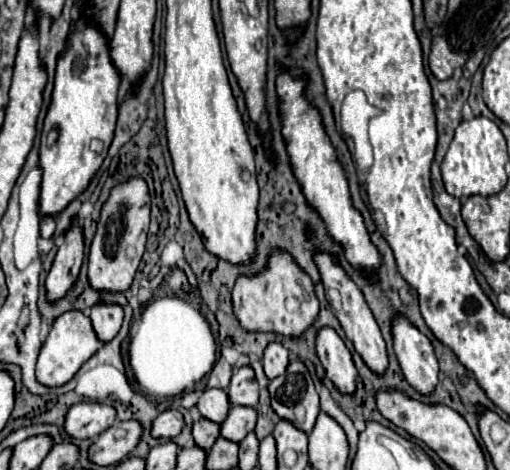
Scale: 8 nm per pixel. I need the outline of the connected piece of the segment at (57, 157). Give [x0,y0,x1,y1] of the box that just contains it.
[39,18,121,216]

